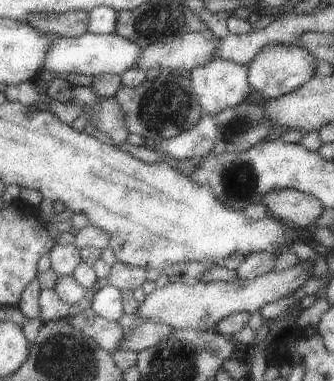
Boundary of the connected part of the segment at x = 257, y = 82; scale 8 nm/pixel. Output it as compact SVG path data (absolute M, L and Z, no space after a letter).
M298 43L267 46L248 63L249 83L254 93L261 94L265 98L278 98L298 90L311 79L312 75L315 77L316 60L317 57Z

